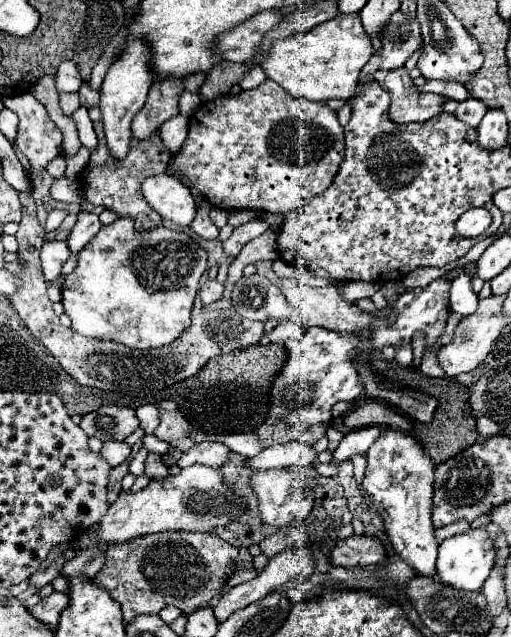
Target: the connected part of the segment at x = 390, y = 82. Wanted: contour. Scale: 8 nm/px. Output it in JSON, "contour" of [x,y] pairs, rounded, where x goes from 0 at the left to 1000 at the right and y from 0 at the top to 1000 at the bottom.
{"contour":[[[793,105],[773,111],[738,111],[730,121],[746,140],[765,149],[757,181],[777,196],[832,193],[867,174],[867,152],[851,146],[820,146]]]}

